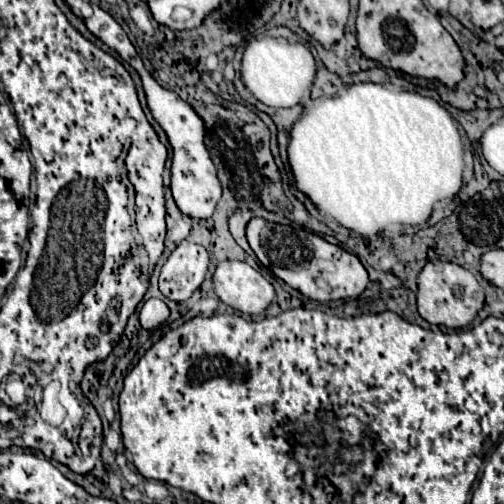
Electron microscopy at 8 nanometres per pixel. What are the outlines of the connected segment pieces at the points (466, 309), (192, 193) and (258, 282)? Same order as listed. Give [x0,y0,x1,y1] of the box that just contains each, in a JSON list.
[[417,262,483,328],[129,58,221,218],[213,260,275,314]]

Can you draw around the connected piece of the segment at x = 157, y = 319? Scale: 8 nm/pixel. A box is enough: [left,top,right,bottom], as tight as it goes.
[139,298,169,330]

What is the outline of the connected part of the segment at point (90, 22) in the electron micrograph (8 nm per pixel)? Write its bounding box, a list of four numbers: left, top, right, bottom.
[85,4,137,61]

